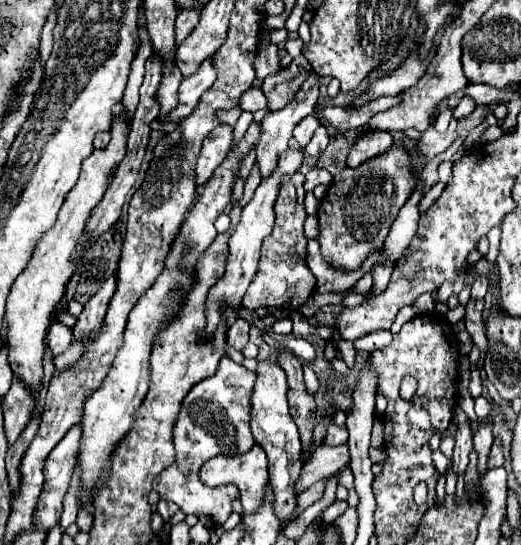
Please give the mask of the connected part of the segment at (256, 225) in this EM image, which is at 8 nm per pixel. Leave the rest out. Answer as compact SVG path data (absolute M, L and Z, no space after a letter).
M288 147L278 157L276 171L258 185L250 203L242 209L242 219L240 219L236 231L230 237L230 259L228 259L228 265L226 265L226 275L210 289L210 295L208 295L208 303L206 303L208 305L208 309L206 309L208 325L206 325L204 333L210 335L222 319L226 319L228 325L230 325L238 317L238 309L242 307L242 297L244 297L244 293L246 293L246 289L248 289L248 285L250 285L250 281L256 273L256 265L258 265L258 257L260 257L260 245L262 245L264 237L272 233L272 227L274 227L274 221L276 221L274 203L276 203L276 197L278 197L278 191L280 191L280 183L286 175L292 175L300 169L302 159L304 159L304 149L302 147Z

